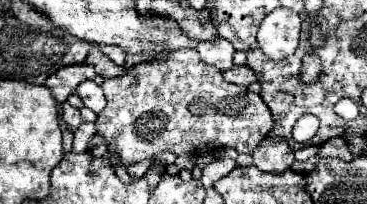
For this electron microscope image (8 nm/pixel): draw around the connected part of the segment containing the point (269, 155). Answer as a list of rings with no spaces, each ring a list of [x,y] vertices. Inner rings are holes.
[[[268,136],[252,152],[252,158],[254,158],[254,164],[264,172],[282,172],[292,166],[294,152],[290,150],[290,146],[284,138]]]

